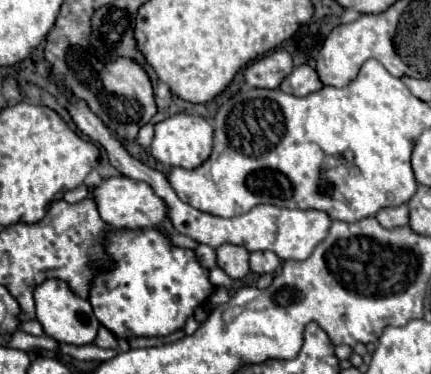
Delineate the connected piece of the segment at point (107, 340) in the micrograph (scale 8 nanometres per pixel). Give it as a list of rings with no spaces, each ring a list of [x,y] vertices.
[[[100,326],[97,338],[95,338],[95,346],[99,346],[99,348],[113,348],[113,350],[117,350],[117,338],[115,338],[107,328]]]

